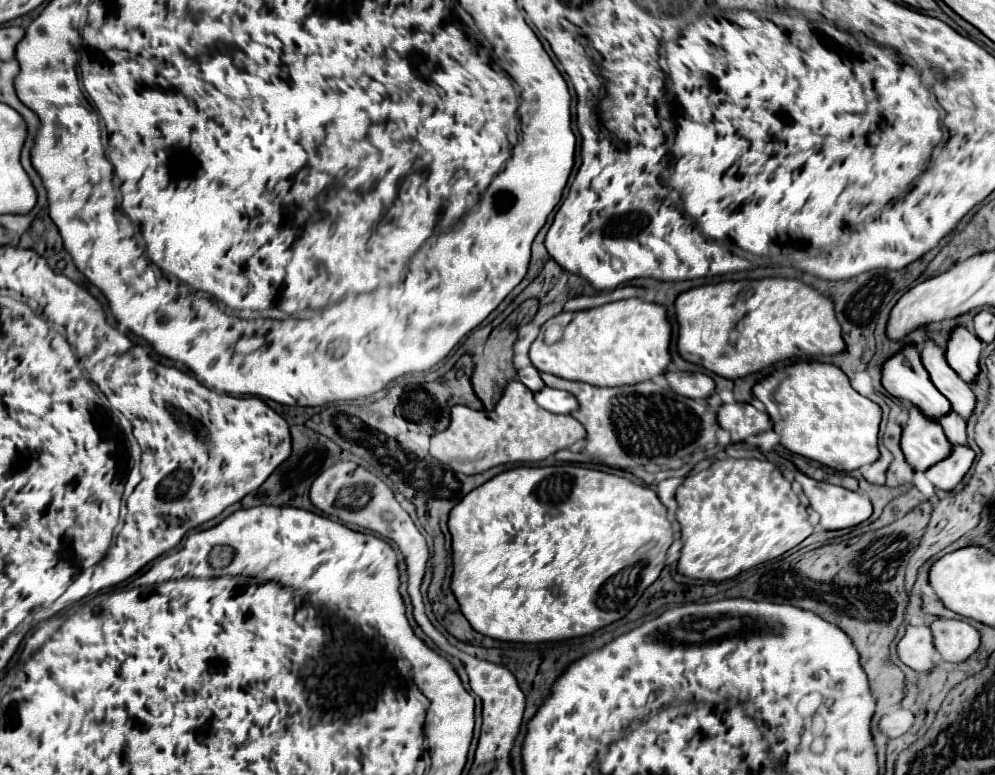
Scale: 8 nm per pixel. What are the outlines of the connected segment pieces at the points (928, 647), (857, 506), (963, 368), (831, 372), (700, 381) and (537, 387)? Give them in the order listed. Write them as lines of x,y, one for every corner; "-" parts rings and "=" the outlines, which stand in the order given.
907,625
905,635
897,643
897,655
907,667
915,669
917,673
927,673
933,667
933,655
935,655
929,627
=
801,471
793,473
801,483
809,505
819,513
819,529
845,529
855,527
871,517
873,507
867,497
825,481
815,481
=
955,327
949,335
945,357
951,369
955,369
963,381
971,383
979,373
979,351
979,337
969,333
965,327
=
819,361
791,363
763,377
753,387
753,395
765,405
765,411
773,421
773,429
781,437
781,445
787,447
789,451
803,455
807,459
813,459
835,471
853,471
877,459
877,433
879,433
881,409
871,399
859,395
849,385
847,375
839,367
831,363
819,363
=
665,371
665,379
669,383
669,387
683,397
693,397
697,401
707,399
713,389
715,383
709,375
705,373
687,373
687,371
=
529,365
529,367
521,369
517,375
519,375
519,381
521,381
523,385
527,385
533,393
535,393
535,391
541,391
541,389
545,387
543,379
539,377
539,371
537,371
533,365

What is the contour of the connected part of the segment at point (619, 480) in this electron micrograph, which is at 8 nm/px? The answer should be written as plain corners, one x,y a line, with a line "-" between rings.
553,465
553,467
517,467
499,473
487,483
479,485
467,493
449,513
449,533
451,533
451,591
461,607
461,613
471,623
471,627
487,637
509,641
509,643
547,643
547,641
565,641
573,637
591,635
593,631
623,619
643,595
643,591
659,577
665,565
665,553
673,543
673,529
667,521
667,509
657,499
655,491
645,485
635,485
625,477
609,475
595,469
585,469
579,465

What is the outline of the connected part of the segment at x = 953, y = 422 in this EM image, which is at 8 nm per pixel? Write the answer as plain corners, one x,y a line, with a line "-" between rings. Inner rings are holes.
951,409
947,415
939,417
939,423
941,423
945,435
947,435
951,441
967,445
967,439
965,439
965,421
963,421
961,415
957,415
957,413

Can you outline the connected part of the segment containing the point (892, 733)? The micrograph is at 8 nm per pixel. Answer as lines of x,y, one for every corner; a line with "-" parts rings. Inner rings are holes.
895,709
895,711
887,713
885,717
881,717
879,727
881,727
881,731
889,739
895,739
895,737
907,733
909,727
913,725
913,721
915,721
915,715
911,711
907,711
907,709

